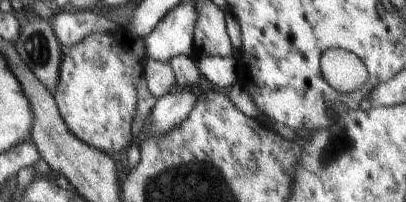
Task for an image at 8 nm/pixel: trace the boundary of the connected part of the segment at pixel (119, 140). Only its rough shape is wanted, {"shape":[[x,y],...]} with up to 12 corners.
{"shape":[[90,34],[60,66],[66,128],[129,150],[144,42]]}

